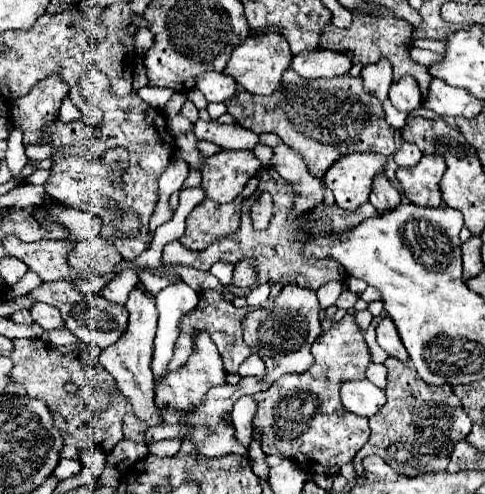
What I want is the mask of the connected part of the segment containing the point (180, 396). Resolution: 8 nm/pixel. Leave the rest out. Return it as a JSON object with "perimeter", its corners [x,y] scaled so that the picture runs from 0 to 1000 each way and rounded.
{"perimeter":[[[404,674],[400,711],[388,723],[388,731],[367,751],[346,751],[334,767],[322,771],[318,812],[334,828],[334,840],[342,840],[346,856],[367,856],[375,832],[388,832],[392,824],[408,820],[421,808],[429,787],[462,775],[462,763],[466,763],[466,751],[458,751],[458,723],[449,719],[441,690],[425,674]]]}

